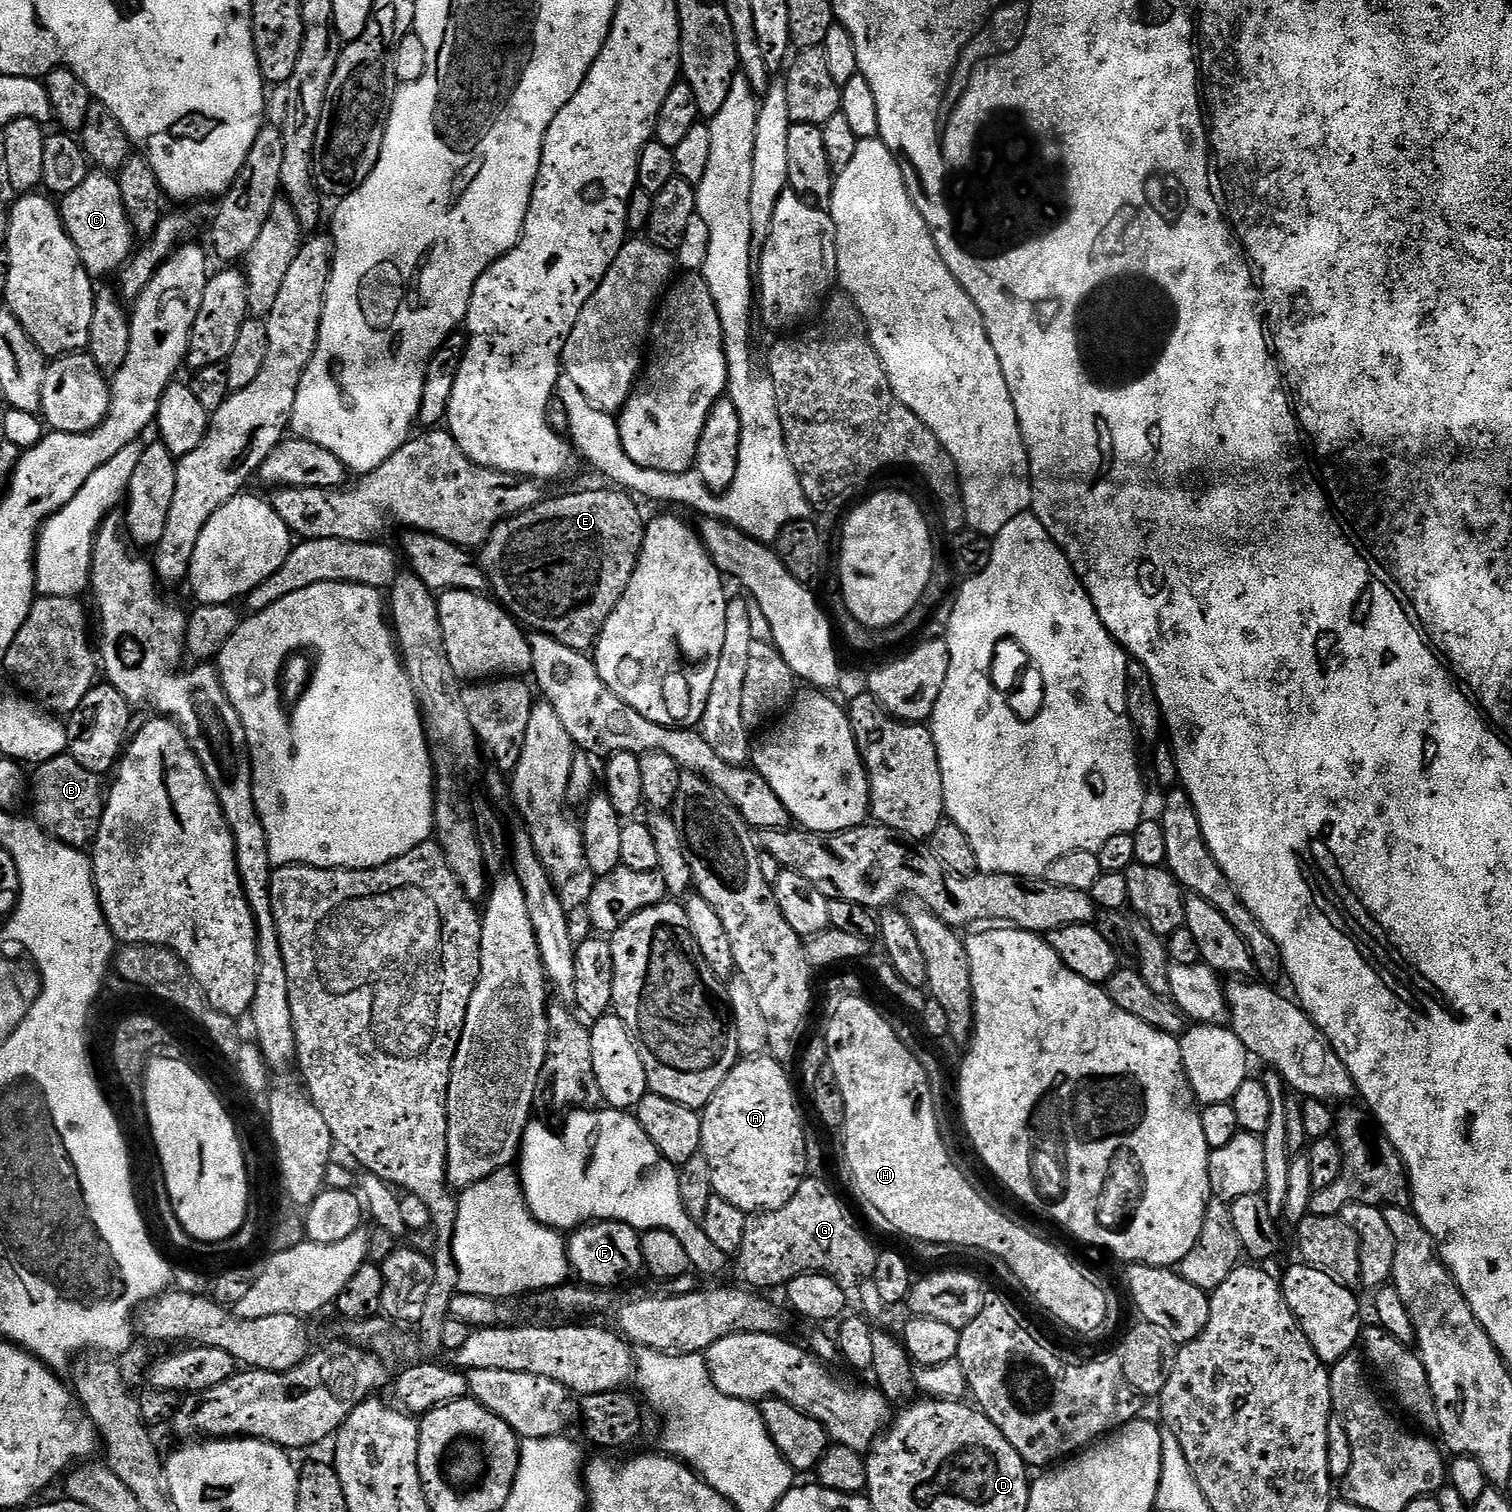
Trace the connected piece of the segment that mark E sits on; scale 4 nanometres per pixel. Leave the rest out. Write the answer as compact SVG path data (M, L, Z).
M612 486L604 487L608 488L600 488L597 492L572 492L569 496L556 496L553 500L551 498L545 498L539 504L535 504L530 510L519 512L517 516L500 521L492 529L492 533L488 536L488 541L482 545L478 552L478 563L484 571L484 577L488 579L488 588L491 591L496 591L494 593L495 599L503 607L507 608L513 614L519 614L522 620L522 615L524 615L525 621L523 620L523 623L529 629L538 632L547 632L549 636L553 636L558 642L562 642L566 646L570 646L574 650L582 653L587 653L595 645L597 638L600 636L600 632L604 628L605 622L610 618L610 614L624 596L626 586L630 586L630 578L634 574L636 563L640 557L640 551L644 545L646 516L640 513L639 506L635 504L637 501L623 490L617 490Z

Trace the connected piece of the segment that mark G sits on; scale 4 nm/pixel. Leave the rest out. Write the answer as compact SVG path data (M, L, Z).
M805 1178L800 1189L782 1206L773 1212L758 1212L748 1216L746 1234L742 1234L742 1246L734 1254L734 1272L741 1285L753 1290L768 1290L787 1285L789 1280L800 1276L804 1272L822 1272L825 1276L832 1276L845 1290L856 1286L860 1280L871 1277L877 1249L872 1249L870 1241L864 1237L862 1229L856 1225L852 1212L832 1193L830 1185L823 1179Z

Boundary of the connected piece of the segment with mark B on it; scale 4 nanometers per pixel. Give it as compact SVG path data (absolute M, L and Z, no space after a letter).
M67 754L35 765L33 772L30 776L30 804L32 800L31 815L35 823L53 840L60 840L72 848L87 849L98 834L106 803L106 788L100 785L103 784L101 777L78 766L78 762Z

